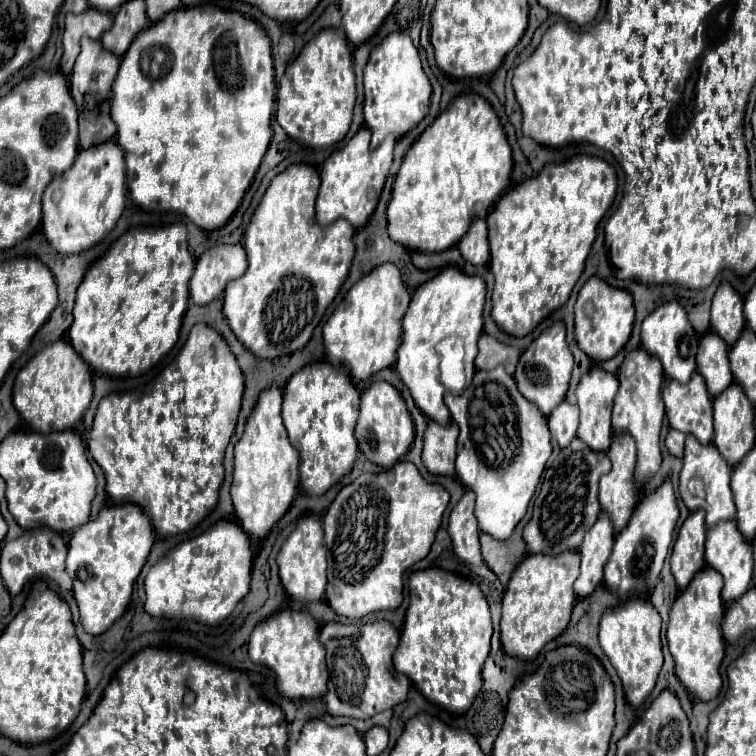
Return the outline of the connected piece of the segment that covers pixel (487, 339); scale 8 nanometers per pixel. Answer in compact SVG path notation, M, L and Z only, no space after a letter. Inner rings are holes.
M483 333L479 337L479 353L475 359L475 367L477 369L493 369L497 365L503 365L509 373L513 373L517 367L519 355L521 355L519 349L505 345L501 341L497 341L495 337Z

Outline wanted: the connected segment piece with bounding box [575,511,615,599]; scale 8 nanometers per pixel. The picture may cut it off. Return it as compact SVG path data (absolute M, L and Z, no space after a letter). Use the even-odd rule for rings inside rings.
M601 511L597 523L585 533L585 539L579 547L581 573L575 581L575 595L579 599L591 595L595 587L603 581L603 565L611 555L613 535L615 531L611 525L611 517L607 517L605 511Z

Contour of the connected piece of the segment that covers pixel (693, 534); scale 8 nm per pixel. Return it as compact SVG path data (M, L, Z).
M693 511L677 533L677 541L671 553L671 573L679 589L685 589L693 575L703 569L703 543L705 543L705 515L703 511Z

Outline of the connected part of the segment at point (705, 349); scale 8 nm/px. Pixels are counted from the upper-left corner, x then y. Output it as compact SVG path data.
M713 331L705 333L699 339L697 373L703 375L711 395L719 395L719 391L725 391L733 383L727 353L729 353L727 343L723 343L723 339L719 339L719 335L715 335Z

